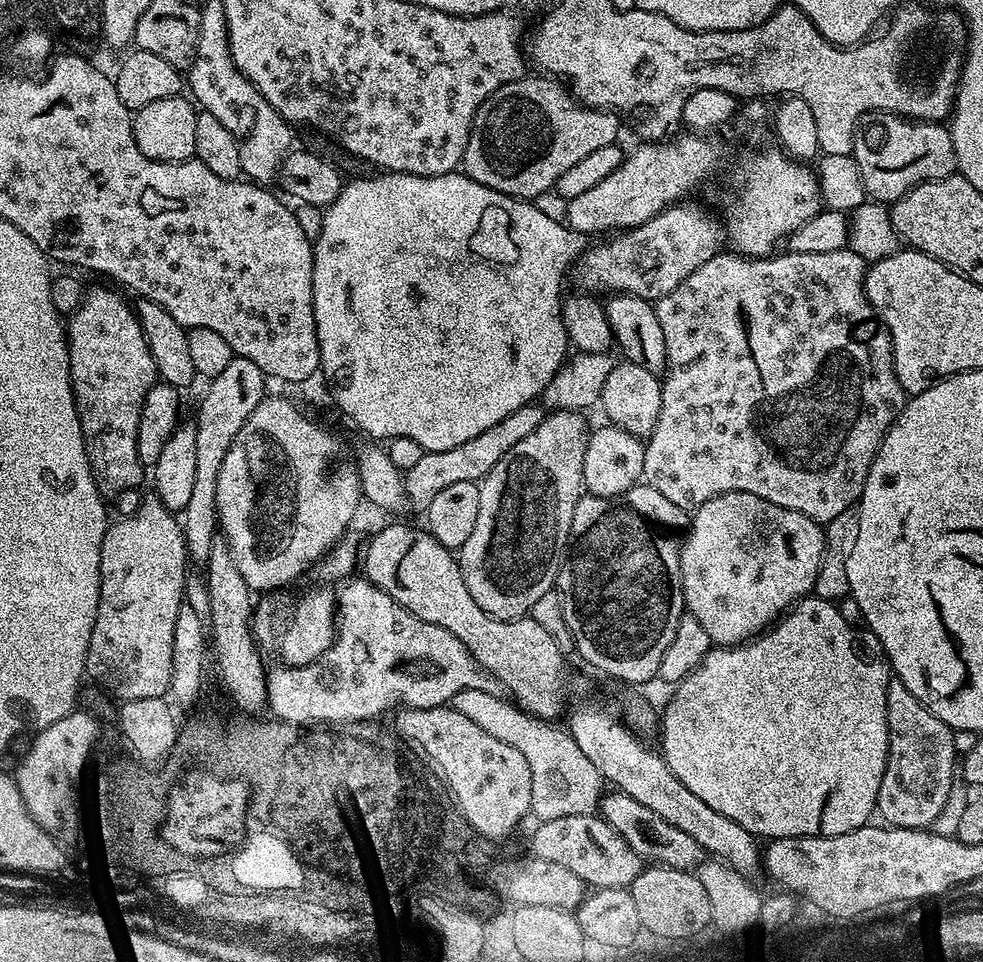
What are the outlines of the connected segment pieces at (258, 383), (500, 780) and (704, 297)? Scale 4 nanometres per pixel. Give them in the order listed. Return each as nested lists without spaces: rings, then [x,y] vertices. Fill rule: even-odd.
[[[234,356],[229,366],[222,373],[214,376],[210,381],[198,408],[194,423],[197,435],[197,470],[194,474],[193,493],[182,513],[182,529],[186,543],[187,557],[200,566],[208,561],[210,550],[218,534],[219,520],[216,516],[216,496],[218,470],[226,450],[238,434],[238,430],[246,422],[246,418],[253,413],[258,402],[266,395],[265,384],[268,383],[261,368],[244,359]]]
[[[451,706],[404,708],[396,714],[395,731],[430,754],[455,806],[486,839],[506,839],[519,826],[520,819],[531,813],[530,765],[514,746],[494,738]]]
[[[847,247],[830,250],[826,254],[798,254],[781,251],[779,254],[753,258],[724,250],[710,262],[702,262],[690,278],[670,290],[661,300],[655,301],[658,322],[662,325],[662,338],[666,338],[668,366],[662,378],[662,406],[658,422],[644,446],[643,479],[658,494],[663,494],[686,510],[695,510],[710,498],[727,492],[758,494],[774,506],[798,510],[814,523],[826,526],[838,514],[849,511],[859,501],[870,474],[876,452],[890,426],[899,418],[906,403],[906,393],[898,382],[892,361],[892,339],[883,320],[876,315],[864,289],[866,262]]]

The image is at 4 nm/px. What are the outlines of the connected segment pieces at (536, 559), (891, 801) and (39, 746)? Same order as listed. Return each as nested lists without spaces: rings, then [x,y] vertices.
[[[554,410],[545,415],[543,422],[531,434],[526,434],[510,454],[506,454],[479,481],[478,522],[474,534],[458,549],[460,573],[470,590],[470,598],[499,620],[518,620],[527,617],[542,595],[557,587],[560,567],[568,555],[572,539],[574,506],[578,506],[584,488],[583,466],[590,427],[580,412]]]
[[[898,679],[888,681],[886,694],[888,710],[888,761],[882,778],[880,793],[876,799],[878,816],[885,825],[893,828],[918,828],[928,830],[933,827],[935,820],[942,814],[943,808],[950,797],[952,785],[958,780],[958,753],[953,729],[942,722],[925,706],[906,690],[906,686]]]
[[[74,710],[69,716],[58,718],[58,722],[40,728],[14,771],[16,789],[20,791],[21,802],[29,819],[53,838],[60,838],[68,828],[68,819],[76,812],[72,805],[72,799],[76,796],[76,783],[83,778],[84,767],[100,736],[95,718],[88,712],[80,711]]]

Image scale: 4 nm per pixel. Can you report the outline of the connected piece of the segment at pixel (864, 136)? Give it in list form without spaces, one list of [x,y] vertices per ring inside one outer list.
[[[873,115],[857,131],[851,156],[862,170],[865,193],[885,206],[901,200],[911,188],[928,180],[944,180],[957,171],[951,131],[943,123],[910,120],[907,116]]]

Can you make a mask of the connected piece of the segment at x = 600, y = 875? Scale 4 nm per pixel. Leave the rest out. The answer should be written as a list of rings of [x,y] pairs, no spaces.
[[[599,815],[554,818],[553,821],[537,823],[535,827],[536,833],[532,836],[532,848],[530,848],[531,855],[551,864],[566,866],[566,870],[578,874],[578,878],[582,878],[585,885],[591,886],[593,889],[631,889],[634,878],[638,878],[638,874],[646,867],[645,861],[628,845],[626,838],[622,838],[622,834],[615,832]]]

